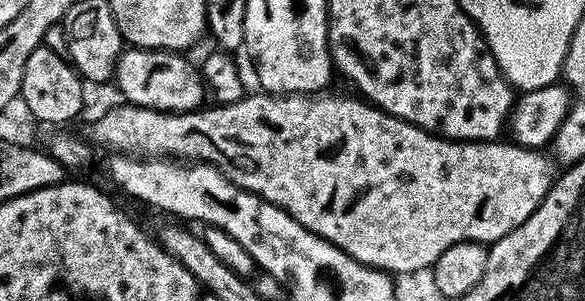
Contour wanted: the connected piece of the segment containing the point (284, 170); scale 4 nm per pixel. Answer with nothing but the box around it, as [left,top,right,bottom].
[91,91,554,275]

